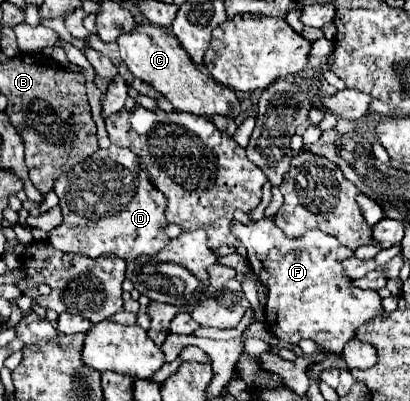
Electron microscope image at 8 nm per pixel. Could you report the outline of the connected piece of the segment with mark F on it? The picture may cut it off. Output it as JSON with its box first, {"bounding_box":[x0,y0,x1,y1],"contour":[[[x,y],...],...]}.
{"bounding_box":[231,218,385,354],"contour":[[[261,218],[245,230],[235,230],[233,222],[231,230],[247,248],[251,270],[267,288],[265,322],[279,340],[297,344],[299,340],[309,338],[325,350],[341,354],[343,346],[353,338],[361,324],[385,314],[381,296],[375,290],[359,290],[345,276],[341,260],[349,258],[353,252],[341,246],[333,236],[309,230],[303,238],[291,240],[271,218]]]}

